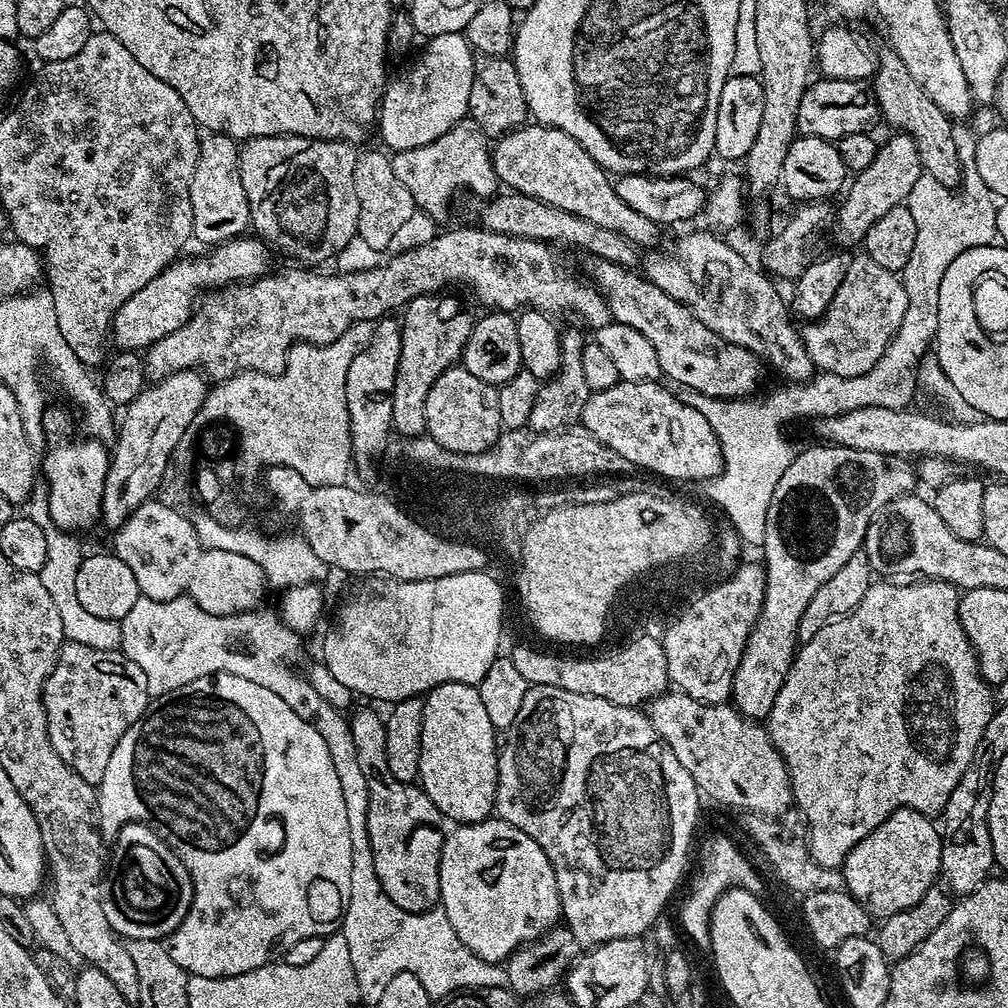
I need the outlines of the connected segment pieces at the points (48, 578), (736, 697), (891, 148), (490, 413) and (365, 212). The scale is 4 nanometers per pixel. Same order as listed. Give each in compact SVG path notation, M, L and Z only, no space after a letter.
M37 482L32 487L30 497L30 515L38 526L46 534L46 566L38 573L42 586L50 594L54 606L62 617L62 630L65 641L73 640L82 642L82 646L94 646L94 650L116 650L120 648L120 625L117 621L98 618L96 614L90 614L82 602L78 602L78 590L74 590L74 582L78 579L78 566L83 562L85 553L80 552L80 544L75 535L65 532L64 529L52 521L52 515L48 509L48 485L44 482Z
M820 442L817 448L808 448L805 452L800 450L795 453L793 462L786 468L786 472L782 474L782 478L778 481L777 489L774 490L774 496L770 501L769 513L766 514L765 540L762 545L762 551L764 551L762 563L764 565L764 577L766 578L764 605L760 611L758 622L752 625L752 634L748 639L747 647L744 648L742 662L736 671L736 678L734 680L734 686L732 687L731 703L741 716L757 722L767 721L770 710L774 706L774 700L778 698L778 690L782 690L784 680L788 676L788 671L792 669L792 662L796 658L798 637L800 635L800 619L806 610L806 606L810 606L810 598L814 598L814 594L818 594L818 590L822 590L822 586L826 586L826 582L830 582L830 578L834 578L834 574L838 574L838 570L842 570L842 566L846 566L846 562L850 562L850 558L854 558L854 554L863 549L866 530L878 513L881 512L890 501L897 500L900 496L909 495L909 493L915 489L912 487L917 487L917 469L913 467L913 465L911 468L908 464L911 463L902 456L887 456L886 454L878 454L874 450L842 448L839 444L831 442Z
M892 134L888 141L881 143L876 150L874 162L870 162L870 166L866 166L866 170L855 173L854 179L851 181L850 187L847 189L848 197L840 204L840 209L835 209L834 224L836 220L836 240L841 249L852 250L863 245L866 234L870 230L870 226L874 226L874 222L878 222L878 218L882 218L882 214L886 214L886 210L894 210L894 206L905 203L908 195L914 187L914 182L922 175L920 167L920 159L918 158L918 150L914 146L914 142L910 137L903 134Z
M463 366L446 369L434 382L426 398L426 422L428 423L427 435L432 436L434 442L438 442L438 446L455 452L459 457L478 456L482 452L495 449L496 439L499 438L500 432L502 433L497 385L482 382L482 378L474 378L474 374L470 374L470 370L466 370Z
M361 151L356 157L354 166L354 190L358 194L356 231L359 243L364 243L363 247L368 250L387 249L394 234L405 225L412 212L417 211L410 190L406 190L406 186L398 182L398 177L392 169L391 159L383 151L380 152Z

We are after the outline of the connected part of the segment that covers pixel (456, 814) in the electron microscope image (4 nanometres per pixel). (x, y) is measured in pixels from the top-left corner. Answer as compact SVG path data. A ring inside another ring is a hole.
M437 684L424 700L422 722L422 754L420 755L419 787L438 806L438 810L449 821L461 824L477 824L489 819L496 807L498 786L498 747L495 736L498 729L490 722L486 709L482 707L479 687L471 684Z

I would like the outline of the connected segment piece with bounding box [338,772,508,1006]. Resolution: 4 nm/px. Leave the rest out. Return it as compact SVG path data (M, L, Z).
M338 772L338 782L342 785L342 798L346 801L346 820L350 822L350 842L352 843L350 902L344 911L342 934L346 938L346 946L350 946L350 962L354 962L354 974L360 991L359 999L365 1000L368 1006L376 1005L378 998L382 998L382 990L386 990L390 978L403 972L414 974L418 982L426 986L426 994L433 998L447 998L470 988L505 987L508 982L507 967L503 963L488 964L471 952L462 942L462 938L454 934L454 926L450 926L450 918L446 918L443 908L433 907L433 912L407 912L406 909L399 908L395 904L397 901L390 895L389 889L382 887L378 882L378 874L374 874L374 854L368 837L366 774Z

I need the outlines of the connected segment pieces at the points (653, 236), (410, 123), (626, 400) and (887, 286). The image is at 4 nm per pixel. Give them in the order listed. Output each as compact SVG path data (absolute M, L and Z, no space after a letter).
M529 122L523 128L516 128L513 132L507 132L504 136L499 137L495 141L491 153L497 181L501 185L509 184L507 187L513 193L528 195L532 199L538 199L542 203L557 207L558 210L569 211L570 214L584 218L587 222L592 222L603 230L612 230L637 249L652 250L659 245L656 243L660 240L661 225L650 222L650 218L642 218L642 214L634 214L634 210L630 210L630 206L626 206L622 202L622 198L618 198L615 187L610 183L609 173L596 164L582 150L582 146L578 142L574 142L574 138L570 138L565 132L557 128L547 128L545 124Z
M451 32L433 36L425 44L420 57L401 76L387 81L380 100L378 136L380 132L383 147L392 152L426 146L468 116L474 53L467 38L463 32Z
M621 380L610 390L591 393L579 418L583 431L610 446L610 450L618 450L637 470L645 468L668 480L715 479L723 470L724 460L710 422L695 406L683 404L662 385L654 380Z
M866 254L853 255L850 270L846 270L846 278L842 278L838 294L834 294L834 302L830 302L826 314L815 325L816 336L803 337L813 365L820 372L844 378L866 374L896 337L906 308L906 291L901 277L878 266L878 262Z

